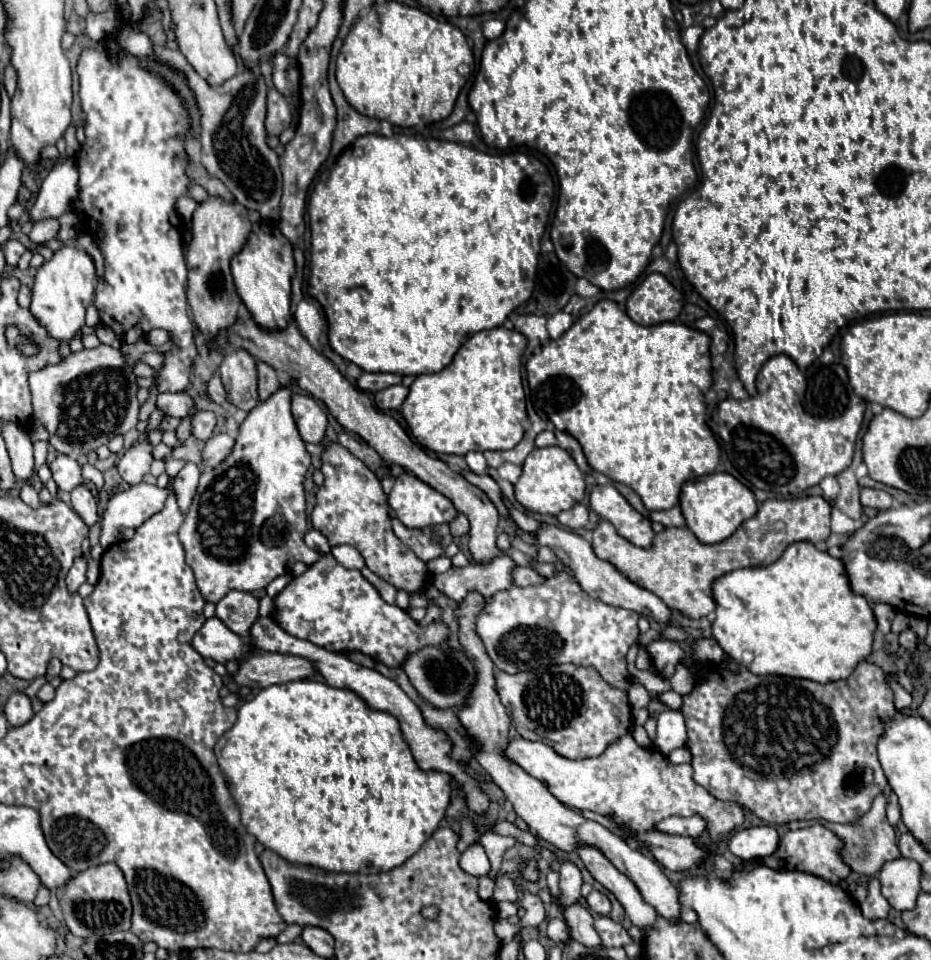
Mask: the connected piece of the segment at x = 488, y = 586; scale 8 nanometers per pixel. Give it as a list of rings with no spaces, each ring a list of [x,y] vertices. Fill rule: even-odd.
[[[498,556],[488,564],[470,562],[464,568],[452,566],[434,578],[434,586],[454,602],[462,602],[468,592],[478,592],[484,598],[490,598],[494,592],[512,586],[512,568],[514,562],[508,556]]]

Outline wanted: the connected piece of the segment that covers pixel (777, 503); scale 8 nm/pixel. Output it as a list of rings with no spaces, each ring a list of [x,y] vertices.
[[[822,496],[771,499],[762,504],[757,514],[745,521],[730,538],[718,544],[702,544],[686,526],[664,528],[656,534],[650,548],[638,548],[616,534],[614,526],[600,520],[592,530],[592,548],[598,558],[610,562],[630,582],[656,594],[670,610],[678,610],[688,618],[702,618],[714,612],[712,582],[726,572],[772,564],[792,542],[822,542],[830,536],[830,504]]]

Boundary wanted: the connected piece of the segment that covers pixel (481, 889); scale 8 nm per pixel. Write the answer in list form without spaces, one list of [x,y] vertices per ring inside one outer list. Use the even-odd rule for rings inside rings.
[[[480,876],[478,878],[478,896],[484,902],[492,902],[492,890],[494,890],[494,880],[490,876]]]

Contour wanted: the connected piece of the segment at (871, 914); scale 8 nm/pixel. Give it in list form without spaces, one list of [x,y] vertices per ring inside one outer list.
[[[870,878],[868,880],[868,896],[860,904],[860,908],[862,908],[862,914],[866,918],[870,918],[870,920],[878,920],[878,918],[886,918],[888,916],[890,904],[880,894],[880,882],[878,882],[878,878]]]

